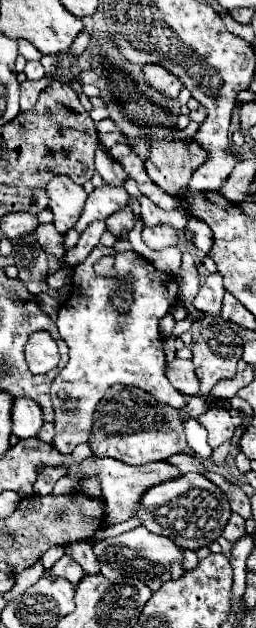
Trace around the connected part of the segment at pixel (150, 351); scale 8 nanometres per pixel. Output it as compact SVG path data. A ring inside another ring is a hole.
M99 244L79 266L75 266L71 296L59 308L57 318L59 336L69 346L69 362L51 384L53 410L57 410L53 420L55 438L51 442L55 450L59 450L61 454L71 454L77 444L89 440L95 406L99 404L107 388L117 382L137 386L155 396L159 402L169 404L177 410L187 404L185 396L177 392L165 376L163 338L159 334L159 320L169 314L175 302L177 282L171 280L169 274L159 272L137 252L115 252L113 246L107 248ZM105 254L111 254L115 258L115 278L103 278L93 272L93 264ZM59 390L65 390L69 398L79 400L79 408L73 418L65 418L65 414L59 414Z

